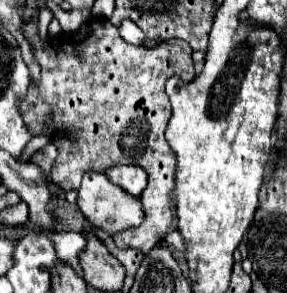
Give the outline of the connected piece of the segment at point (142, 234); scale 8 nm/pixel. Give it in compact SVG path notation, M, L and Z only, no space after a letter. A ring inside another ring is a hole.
M92 17L74 33L62 33L58 37L48 37L42 41L38 37L36 21L28 21L24 25L24 33L34 47L34 57L42 67L42 75L38 83L30 83L26 99L18 105L22 109L22 117L26 127L33 136L40 135L44 128L48 128L51 143L58 147L58 157L51 169L52 183L60 185L62 189L80 189L82 175L88 171L104 173L108 167L114 165L138 165L148 173L148 187L140 195L144 221L140 227L124 229L114 235L114 243L120 249L138 249L142 255L150 253L150 249L162 243L164 235L170 231L174 223L174 209L172 209L172 191L174 191L174 173L176 173L176 157L170 145L164 139L164 129L170 119L170 99L166 95L166 81L170 77L180 77L182 81L194 79L194 63L192 63L192 49L186 41L170 39L160 43L158 47L134 47L122 41L118 29L110 25L108 19Z

